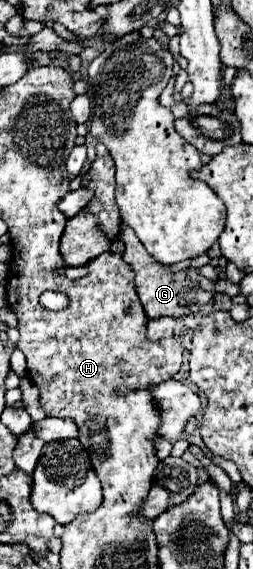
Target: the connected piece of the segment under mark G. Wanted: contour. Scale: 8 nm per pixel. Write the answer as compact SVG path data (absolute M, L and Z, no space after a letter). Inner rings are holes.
M121 226L121 234L119 240L125 242L125 252L123 252L123 260L127 262L127 266L131 266L131 270L135 272L135 286L137 286L137 294L139 300L143 304L143 310L147 314L147 318L161 318L161 316L187 316L197 312L203 304L211 302L211 298L215 296L213 292L213 284L211 280L203 278L195 268L187 268L183 272L169 272L167 266L159 264L153 260L153 256L145 250L145 246L139 242L139 238L135 236L135 232L129 226Z

